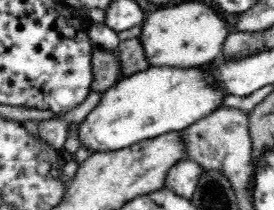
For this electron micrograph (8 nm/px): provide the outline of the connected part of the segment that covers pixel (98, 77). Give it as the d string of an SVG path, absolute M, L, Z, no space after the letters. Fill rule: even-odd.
M94 47L91 62L93 71L91 90L104 93L120 80L119 56L114 52Z

